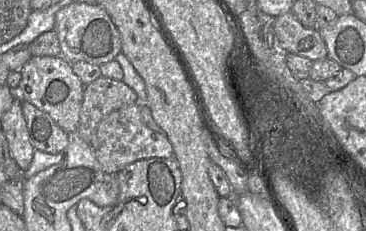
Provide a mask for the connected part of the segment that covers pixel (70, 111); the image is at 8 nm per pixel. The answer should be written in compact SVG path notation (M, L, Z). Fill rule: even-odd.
M32 56L20 69L18 97L47 113L66 133L74 133L79 126L84 84L73 72L71 63L62 56Z

